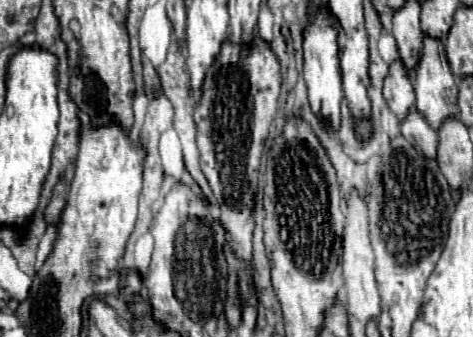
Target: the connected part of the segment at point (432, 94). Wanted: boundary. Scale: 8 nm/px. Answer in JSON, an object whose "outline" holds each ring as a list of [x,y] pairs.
{"outline":[[[423,37],[423,51],[421,51],[421,59],[415,67],[415,95],[417,95],[417,103],[415,107],[425,115],[425,119],[431,123],[433,129],[437,129],[441,125],[441,121],[449,115],[457,115],[457,79],[451,73],[449,61],[447,61],[447,53],[445,53],[445,39],[443,41],[435,41],[435,37]]]}

